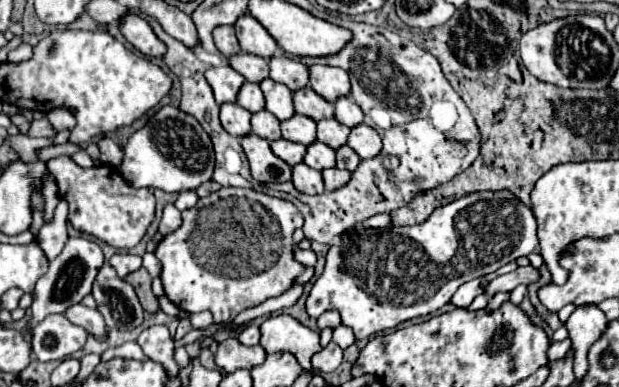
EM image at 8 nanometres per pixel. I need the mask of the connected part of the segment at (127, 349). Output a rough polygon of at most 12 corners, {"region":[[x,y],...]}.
{"region":[[137,342],[109,348],[102,361],[115,357],[135,359],[142,362],[149,358]]}

